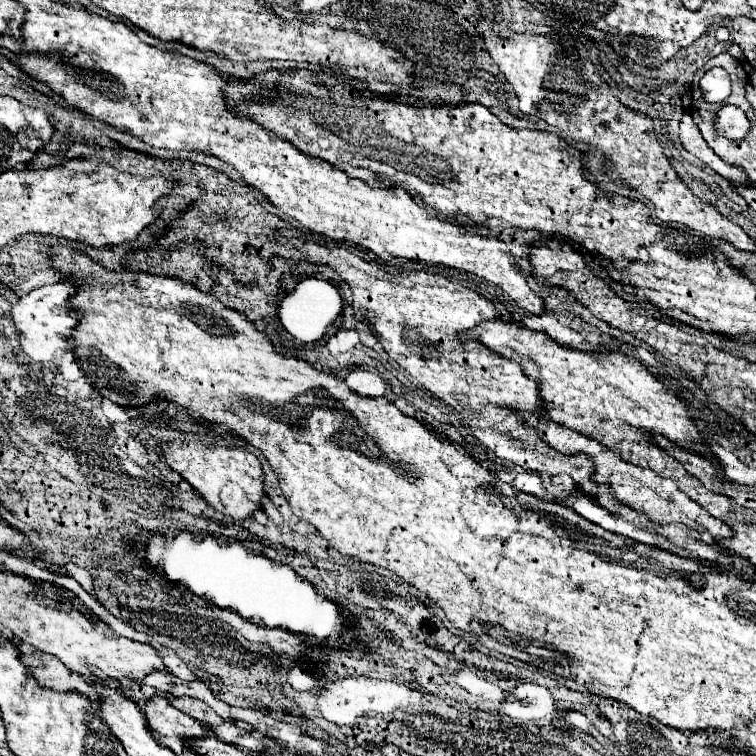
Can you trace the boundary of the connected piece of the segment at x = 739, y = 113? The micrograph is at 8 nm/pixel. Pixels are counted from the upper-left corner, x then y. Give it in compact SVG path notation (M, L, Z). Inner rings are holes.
M724 105L724 107L718 111L716 129L718 129L718 133L722 133L724 137L742 139L742 137L748 133L750 123L748 123L746 113L744 113L740 107L736 107L736 105Z

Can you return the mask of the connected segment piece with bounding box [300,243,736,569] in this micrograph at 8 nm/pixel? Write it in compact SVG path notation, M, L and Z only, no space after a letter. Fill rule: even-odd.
M300 243L304 257L316 265L328 265L350 285L354 293L354 315L366 321L374 335L378 337L380 345L386 353L404 367L416 381L420 381L428 391L432 391L438 399L452 405L474 431L476 439L492 449L498 457L512 461L524 469L540 471L548 475L566 473L574 479L580 487L582 495L590 497L594 505L608 509L614 517L624 517L626 521L634 523L640 529L646 529L668 541L690 551L694 557L714 563L716 567L732 567L734 557L726 551L716 549L710 543L700 539L700 533L694 529L686 529L684 523L656 523L650 521L642 511L632 509L616 499L610 485L596 483L592 479L596 467L594 461L586 453L562 455L554 447L550 447L544 439L538 437L536 427L530 429L526 421L522 421L516 413L536 413L544 415L544 403L538 393L538 383L526 377L520 363L510 361L486 345L478 341L462 341L460 335L478 327L482 321L496 321L500 313L496 311L494 303L476 291L452 283L442 275L428 273L428 271L402 271L390 273L376 261L366 261L352 253L352 249L344 247L322 247L318 243Z

